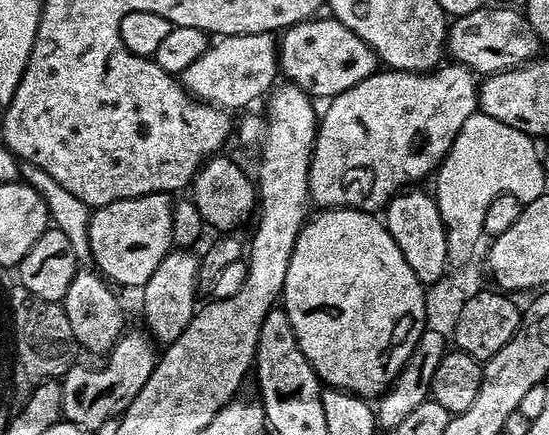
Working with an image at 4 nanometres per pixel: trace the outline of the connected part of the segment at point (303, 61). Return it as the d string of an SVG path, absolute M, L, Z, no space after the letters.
M313 16L307 22L300 22L296 26L289 26L278 38L278 49L280 52L280 70L291 85L302 88L313 99L330 100L346 88L354 88L362 80L366 80L378 69L376 54L362 41L357 34L350 32L346 24L331 16Z

